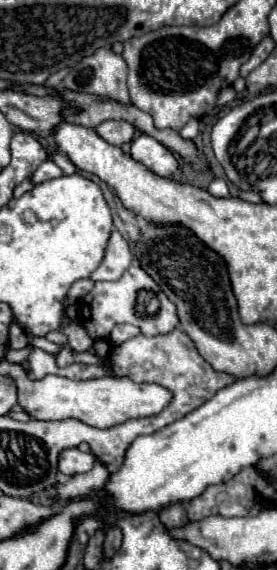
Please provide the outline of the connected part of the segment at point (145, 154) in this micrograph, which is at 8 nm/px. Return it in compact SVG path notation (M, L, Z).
M140 134L132 140L130 154L136 162L144 164L148 170L156 172L158 176L172 176L178 170L178 162L174 154L148 134Z

